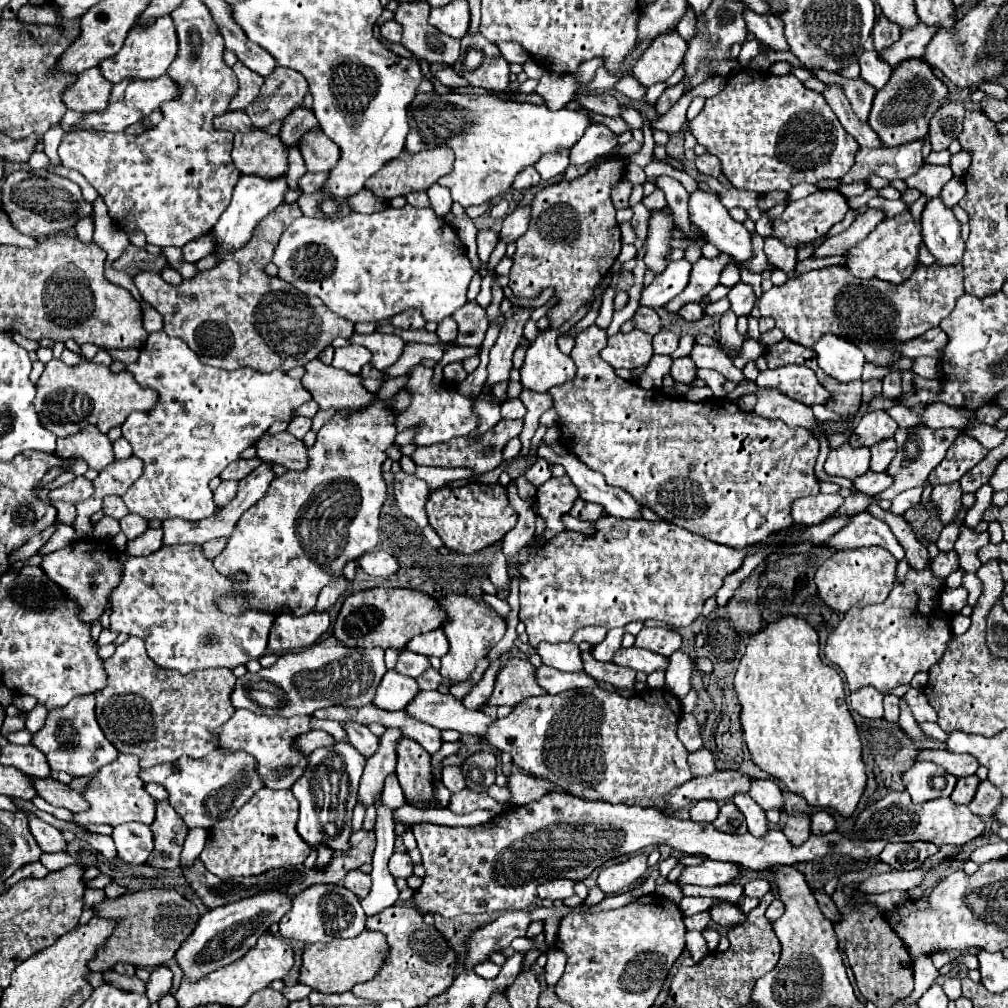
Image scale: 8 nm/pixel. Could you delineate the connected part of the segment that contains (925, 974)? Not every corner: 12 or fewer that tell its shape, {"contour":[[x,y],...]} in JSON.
{"contour":[[930,957],[914,963],[914,991],[906,997],[916,1003],[936,981],[936,969]]}

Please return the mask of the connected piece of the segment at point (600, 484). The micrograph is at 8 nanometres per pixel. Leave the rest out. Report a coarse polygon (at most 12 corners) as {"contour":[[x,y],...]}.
{"contour":[[540,441],[538,453],[562,465],[584,501],[606,513],[642,519],[642,505],[624,489],[612,487],[602,473],[588,469],[558,441]]}

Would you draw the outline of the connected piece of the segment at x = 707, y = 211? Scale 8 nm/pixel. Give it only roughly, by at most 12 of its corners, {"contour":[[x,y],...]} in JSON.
{"contour":[[716,193],[690,195],[690,219],[704,239],[746,263],[750,233]]}

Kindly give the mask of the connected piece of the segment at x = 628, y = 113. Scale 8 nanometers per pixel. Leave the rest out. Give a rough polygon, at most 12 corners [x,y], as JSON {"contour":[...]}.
{"contour":[[624,109],[624,119],[632,129],[642,129],[644,119],[634,109]]}

